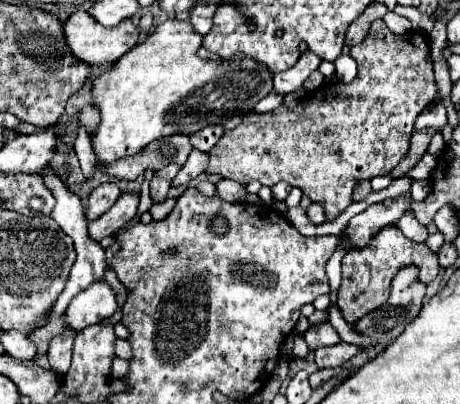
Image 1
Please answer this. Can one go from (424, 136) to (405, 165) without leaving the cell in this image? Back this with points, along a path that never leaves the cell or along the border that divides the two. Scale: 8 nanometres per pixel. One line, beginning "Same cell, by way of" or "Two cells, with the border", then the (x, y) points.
Same cell, by way of (412, 152)

